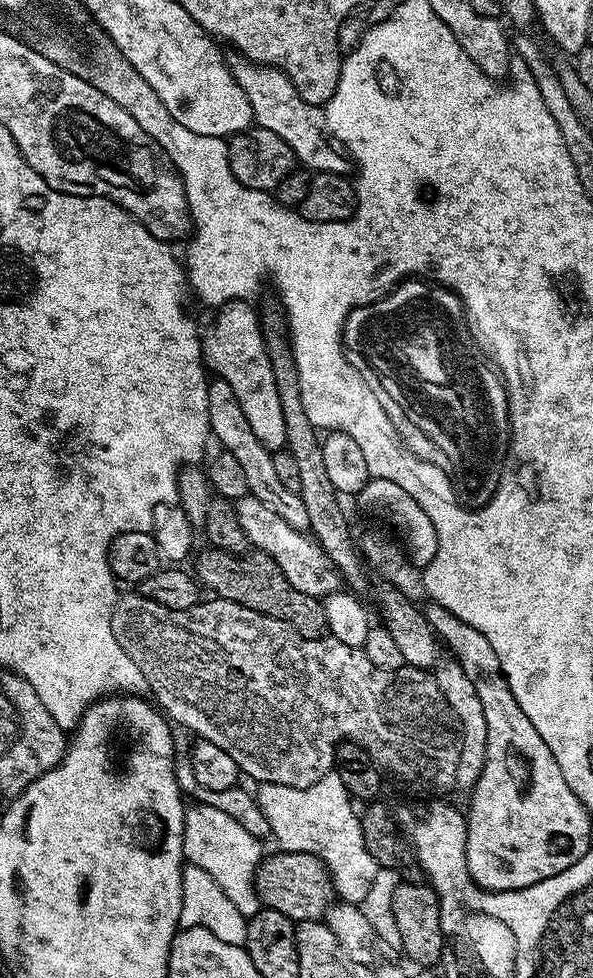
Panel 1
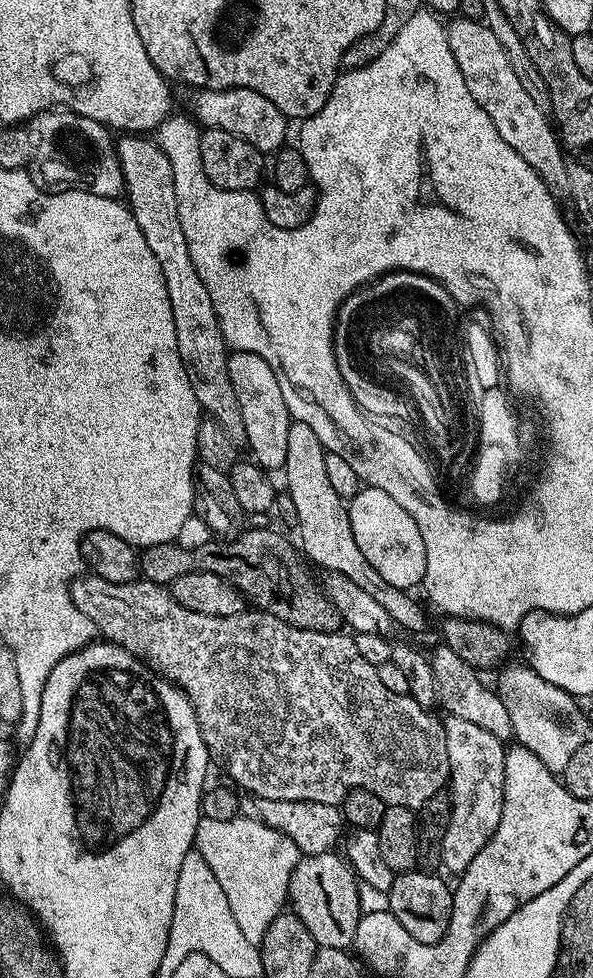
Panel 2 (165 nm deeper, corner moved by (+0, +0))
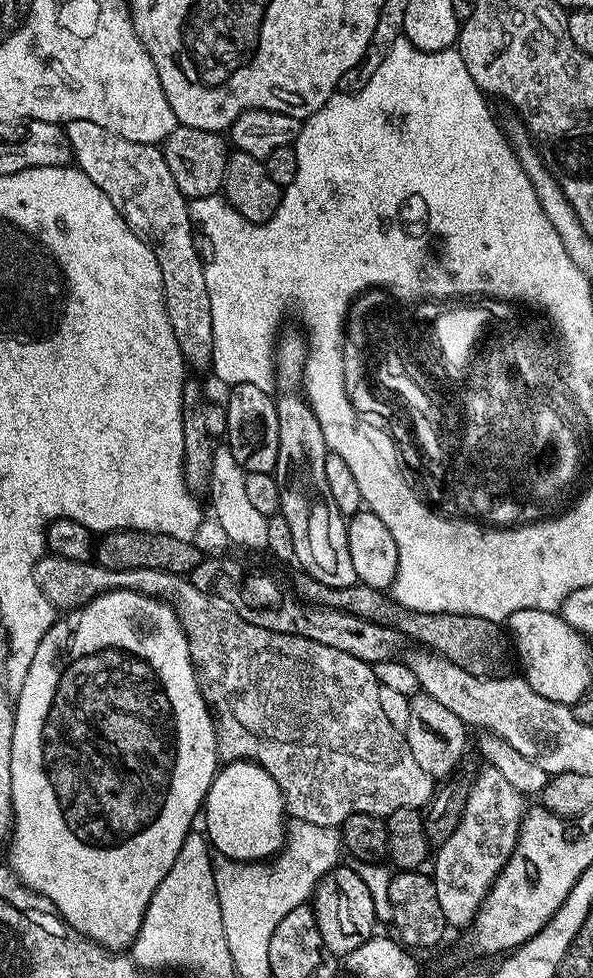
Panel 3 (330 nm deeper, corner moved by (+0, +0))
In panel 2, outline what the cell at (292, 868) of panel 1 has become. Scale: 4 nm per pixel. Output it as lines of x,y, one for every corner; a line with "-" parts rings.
335,851
301,855
294,874
290,874
288,904
291,911
310,930
314,942
320,948
352,948
354,934
361,918
359,908
360,884
358,877
343,855

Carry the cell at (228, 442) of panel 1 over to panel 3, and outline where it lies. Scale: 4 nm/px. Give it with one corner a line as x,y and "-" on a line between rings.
72,120
63,125
63,129
68,145
72,148
75,167
86,174
86,178
90,178
90,182
94,182
94,186
98,186
102,194
110,198
110,202
114,202
126,223
154,250
154,258
158,258
158,270
162,270
162,290
166,314
170,318
170,330
174,330
174,338
178,338
178,350
182,350
185,365
189,369
211,369
214,332
213,323
210,322
210,294
206,294
204,262
188,213
189,201
178,190
174,174
170,174
170,166
166,166
164,161
163,151
155,144
130,142
98,126
98,122

